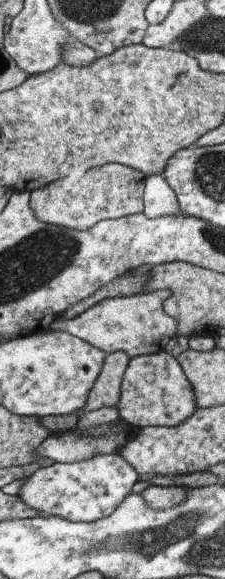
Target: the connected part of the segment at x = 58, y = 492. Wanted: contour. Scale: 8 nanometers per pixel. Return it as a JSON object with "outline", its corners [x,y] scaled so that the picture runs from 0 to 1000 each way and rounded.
{"outline":[[[524,782],[431,784],[391,794],[236,800],[111,826],[80,860],[133,877],[320,902],[409,902],[480,891],[564,857],[613,819]]]}

